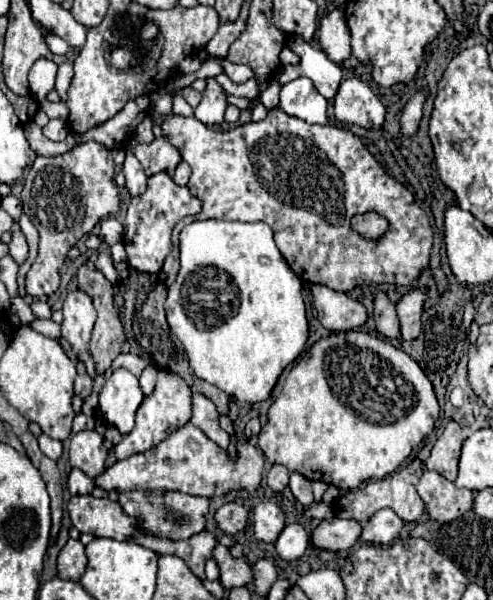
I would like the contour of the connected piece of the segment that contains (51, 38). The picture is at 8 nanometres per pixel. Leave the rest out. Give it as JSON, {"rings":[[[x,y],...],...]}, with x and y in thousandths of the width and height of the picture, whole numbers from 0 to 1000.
{"rings":[[[99,57],[91,67],[95,67],[95,77],[99,77],[99,83],[103,83],[108,90],[120,90],[120,93],[132,93],[132,90],[136,90],[136,83],[140,83],[136,70],[124,67],[116,57]]]}

